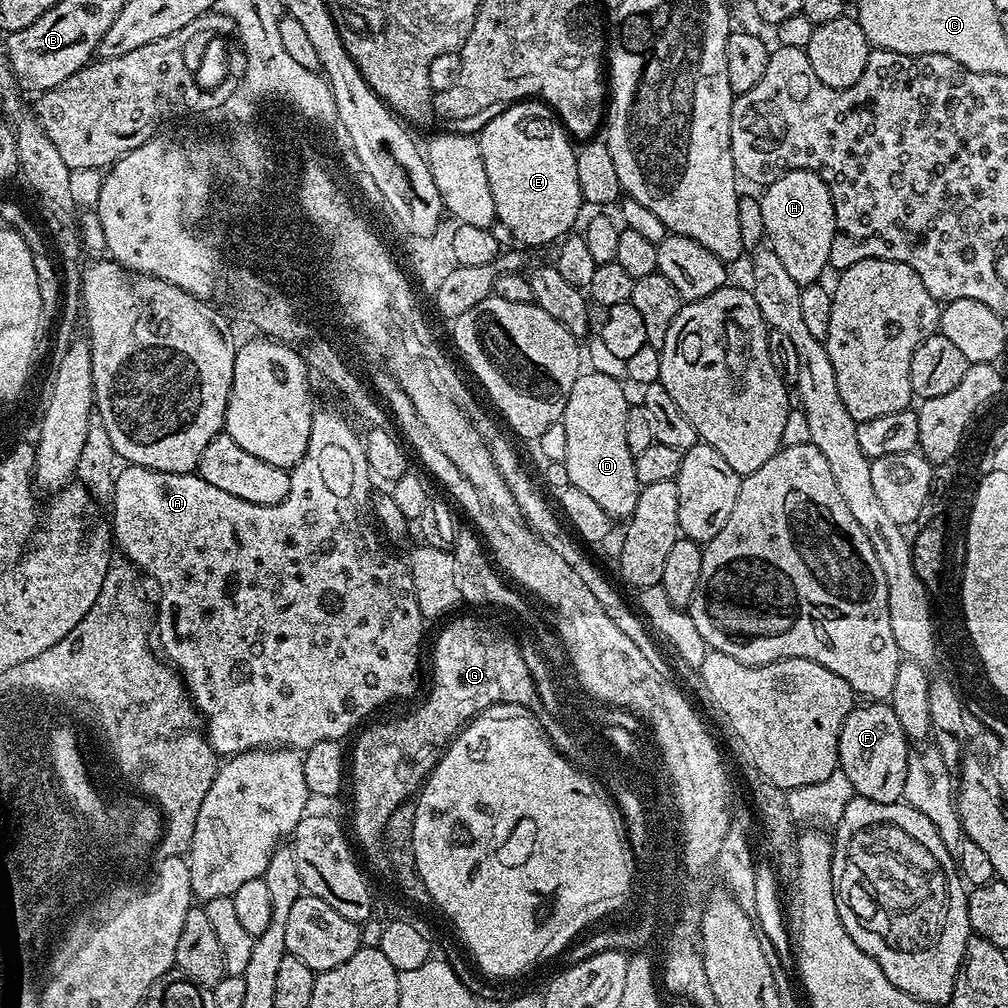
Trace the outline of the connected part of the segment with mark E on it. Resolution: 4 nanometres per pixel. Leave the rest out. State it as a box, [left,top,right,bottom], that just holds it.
[478,98,584,245]

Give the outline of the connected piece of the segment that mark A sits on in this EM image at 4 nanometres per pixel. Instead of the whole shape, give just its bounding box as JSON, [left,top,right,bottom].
[110,408,426,758]

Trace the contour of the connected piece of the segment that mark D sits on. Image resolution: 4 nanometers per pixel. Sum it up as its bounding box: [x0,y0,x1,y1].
[562,370,638,518]

